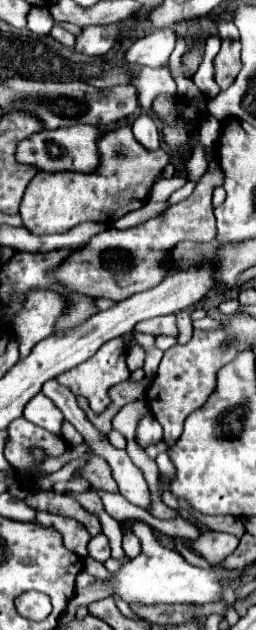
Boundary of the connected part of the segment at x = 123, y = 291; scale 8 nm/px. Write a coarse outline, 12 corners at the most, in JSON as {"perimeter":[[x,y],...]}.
{"perimeter":[[214,152],[186,200],[126,230],[108,228],[56,278],[126,300],[178,266],[180,242],[214,240]]}

